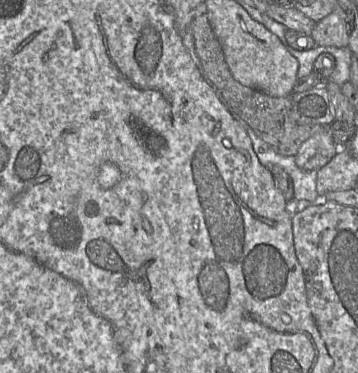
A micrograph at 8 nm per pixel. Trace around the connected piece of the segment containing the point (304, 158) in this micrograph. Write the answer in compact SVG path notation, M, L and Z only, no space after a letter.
M323 127L302 143L296 156L297 166L303 170L319 170L338 152L329 127Z

